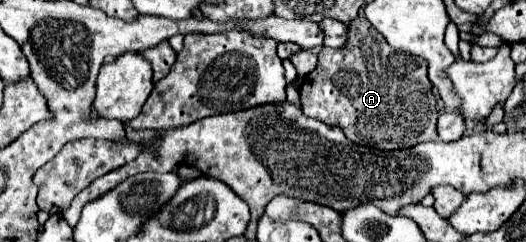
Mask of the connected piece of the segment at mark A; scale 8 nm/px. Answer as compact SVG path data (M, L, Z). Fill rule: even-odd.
M365 17L349 23L349 39L343 49L323 47L319 63L301 87L301 109L327 125L339 125L347 139L383 151L415 147L423 141L437 141L437 101L429 99L431 81L425 59L395 51L369 27Z

